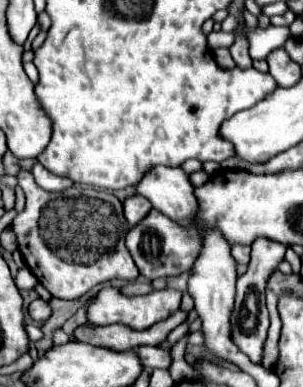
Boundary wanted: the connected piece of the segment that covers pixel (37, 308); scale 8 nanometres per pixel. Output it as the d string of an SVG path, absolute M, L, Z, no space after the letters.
M38 298L38 300L30 302L30 306L28 306L28 314L30 314L34 320L44 322L44 320L50 316L50 304L44 302L42 298Z

